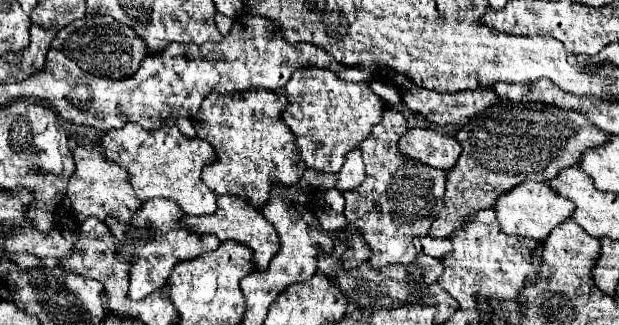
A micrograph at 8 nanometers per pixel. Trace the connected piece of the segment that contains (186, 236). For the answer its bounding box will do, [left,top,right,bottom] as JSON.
[105,199,221,301]

